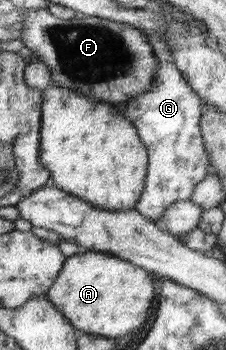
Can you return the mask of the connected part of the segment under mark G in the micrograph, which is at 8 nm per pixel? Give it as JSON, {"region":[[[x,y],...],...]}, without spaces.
{"region":[[[159,59],[156,73],[152,75],[152,87],[126,101],[123,114],[132,120],[149,153],[147,186],[136,209],[156,223],[160,223],[162,214],[172,204],[190,200],[196,187],[209,175],[210,151],[204,143],[201,127],[204,103],[175,63]]]}

